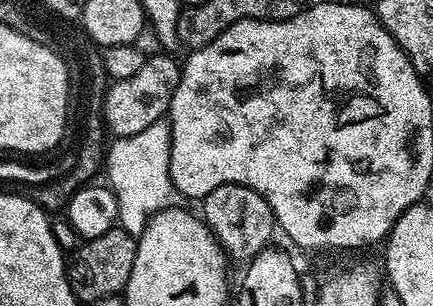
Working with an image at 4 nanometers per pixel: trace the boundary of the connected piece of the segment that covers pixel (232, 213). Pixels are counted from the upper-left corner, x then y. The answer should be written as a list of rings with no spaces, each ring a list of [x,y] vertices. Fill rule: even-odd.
[[[225,183],[204,196],[200,207],[201,218],[218,238],[218,243],[231,260],[255,259],[273,240],[270,238],[273,237],[274,231],[276,235],[276,220],[268,201],[264,201],[264,197],[260,197],[260,193],[256,193],[250,187],[239,183]]]

